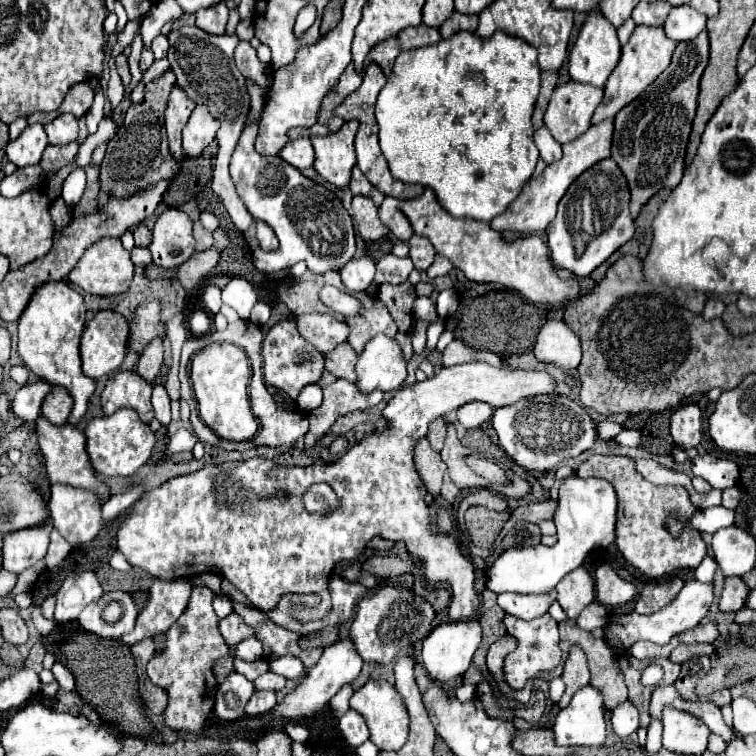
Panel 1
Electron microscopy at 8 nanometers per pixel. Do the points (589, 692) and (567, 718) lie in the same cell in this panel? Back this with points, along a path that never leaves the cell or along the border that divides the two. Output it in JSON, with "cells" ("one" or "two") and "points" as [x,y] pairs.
{"cells":"one","points":[[568,723]]}

